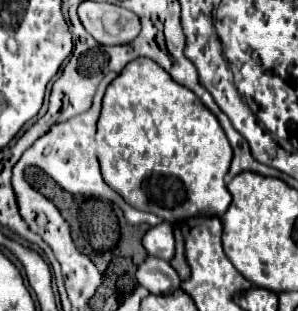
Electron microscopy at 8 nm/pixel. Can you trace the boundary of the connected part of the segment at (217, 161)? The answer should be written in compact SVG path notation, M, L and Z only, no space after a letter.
M137 58L129 62L123 72L107 86L95 142L103 180L137 210L153 212L165 222L173 224L193 216L221 218L231 204L231 194L223 180L231 164L231 144L219 120L189 88L177 84L161 66L149 58Z

